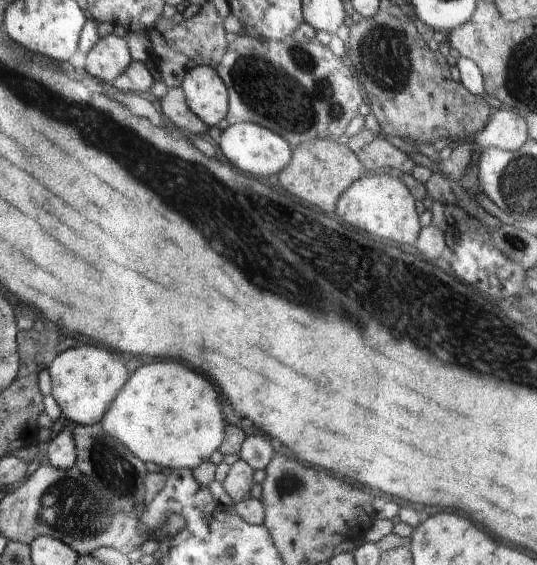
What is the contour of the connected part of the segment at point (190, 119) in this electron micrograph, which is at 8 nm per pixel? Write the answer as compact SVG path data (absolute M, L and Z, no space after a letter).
M181 87L170 88L166 96L161 99L162 112L170 123L188 134L203 135L207 133L209 127L204 124L188 106L184 92Z

